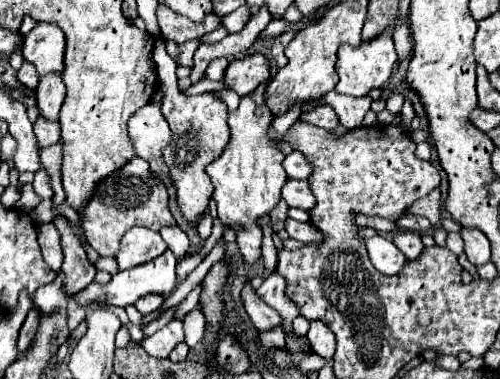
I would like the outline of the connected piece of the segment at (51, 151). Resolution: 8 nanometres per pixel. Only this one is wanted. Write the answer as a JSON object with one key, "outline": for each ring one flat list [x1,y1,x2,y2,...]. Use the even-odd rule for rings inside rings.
{"outline":[[62,142,48,146,44,150,40,150,40,162,44,166,44,170,48,170,48,178,52,182,52,202,54,204,62,204,64,202,64,188,62,188]]}

